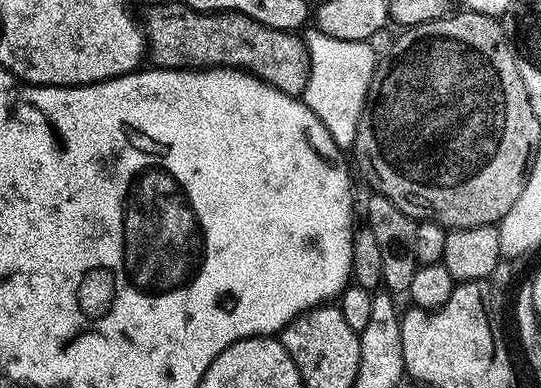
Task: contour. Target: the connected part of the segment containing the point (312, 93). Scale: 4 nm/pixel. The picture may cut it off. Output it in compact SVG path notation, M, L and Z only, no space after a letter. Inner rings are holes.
M316 27L308 28L303 38L308 49L309 75L301 94L302 100L328 129L334 146L342 149L352 148L355 133L358 131L359 117L369 94L371 77L377 67L378 54L368 40L340 41Z

